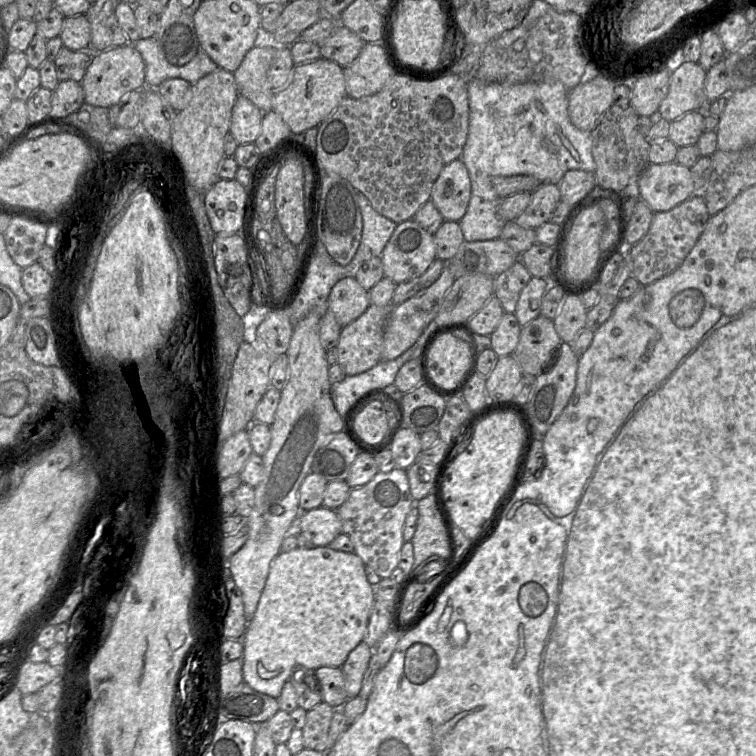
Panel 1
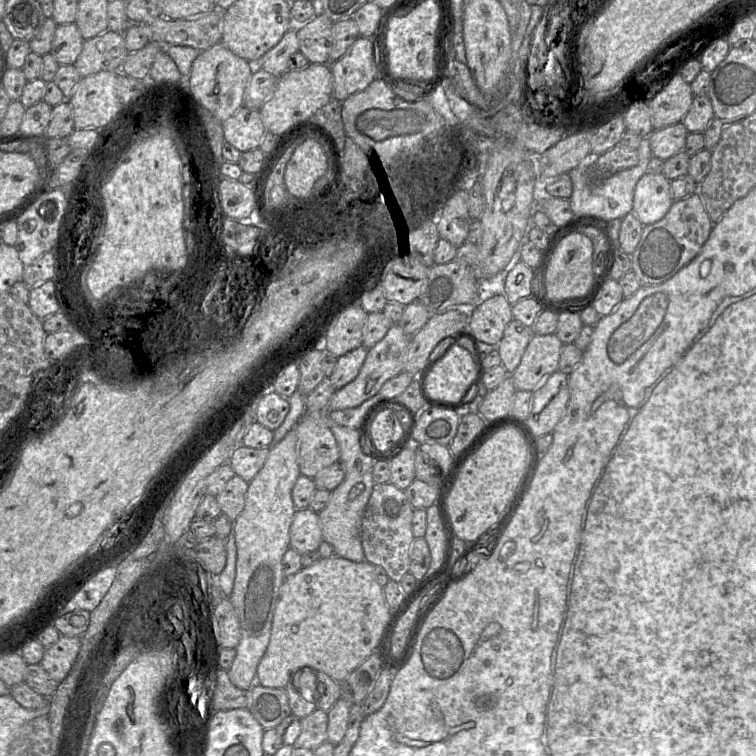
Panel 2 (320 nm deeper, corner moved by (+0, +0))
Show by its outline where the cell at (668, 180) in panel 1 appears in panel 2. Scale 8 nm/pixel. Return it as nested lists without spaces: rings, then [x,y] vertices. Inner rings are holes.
[[[646,172],[635,186],[632,213],[642,225],[654,224],[666,215],[673,202],[671,181],[663,173]]]

